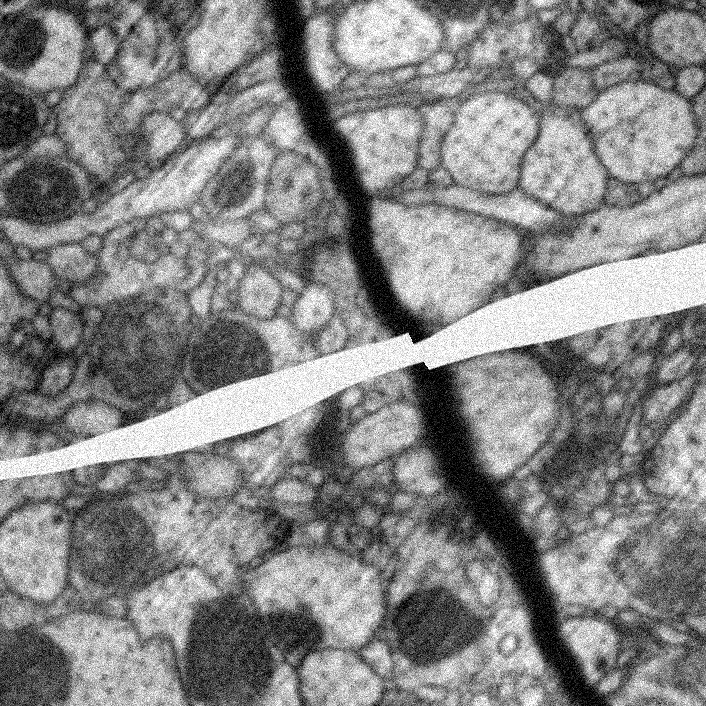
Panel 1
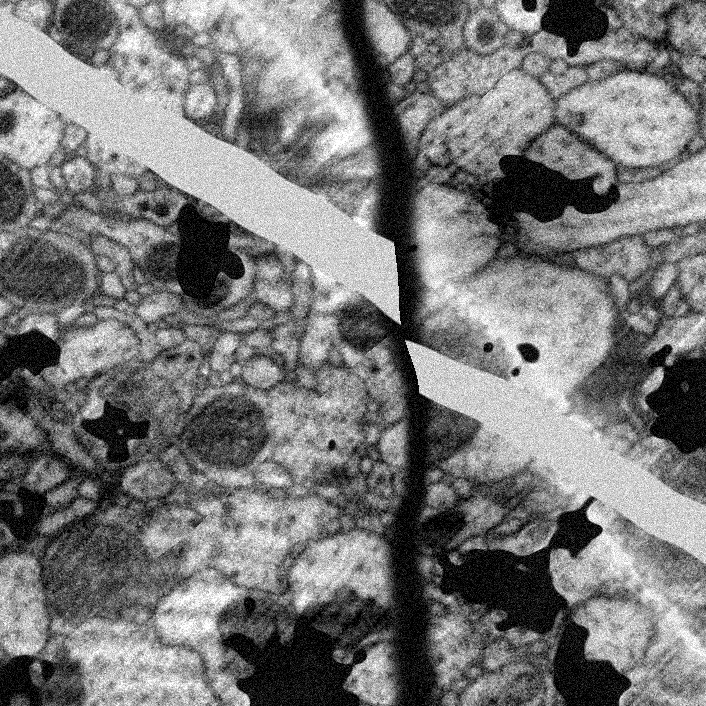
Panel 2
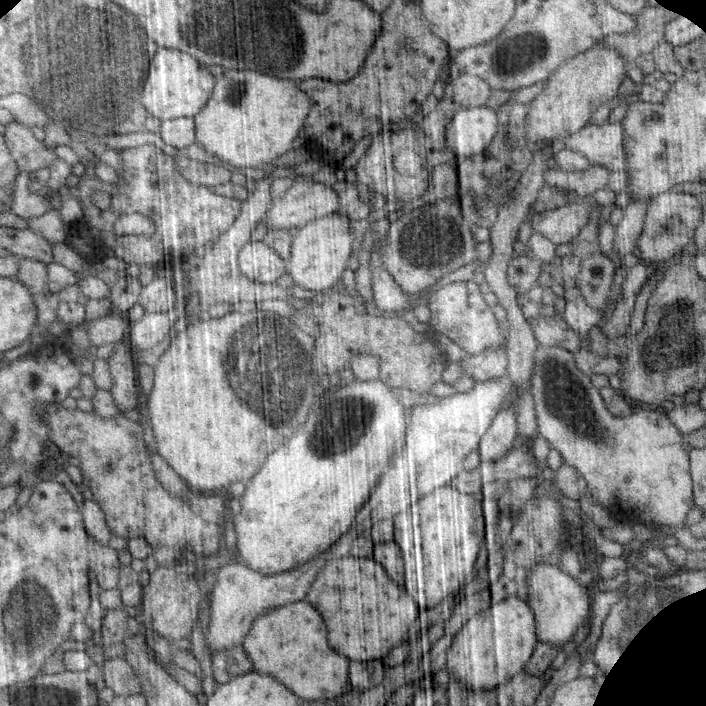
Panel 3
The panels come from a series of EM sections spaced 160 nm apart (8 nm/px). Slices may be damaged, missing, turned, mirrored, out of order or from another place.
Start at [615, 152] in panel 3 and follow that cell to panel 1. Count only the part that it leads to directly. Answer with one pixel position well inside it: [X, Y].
[3, 306]

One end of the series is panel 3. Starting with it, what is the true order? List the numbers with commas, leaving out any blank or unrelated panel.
3, 1, 2

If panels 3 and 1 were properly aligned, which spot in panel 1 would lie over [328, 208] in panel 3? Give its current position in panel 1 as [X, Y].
[304, 483]

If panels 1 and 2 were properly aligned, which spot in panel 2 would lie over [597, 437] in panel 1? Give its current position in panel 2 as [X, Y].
[624, 353]

